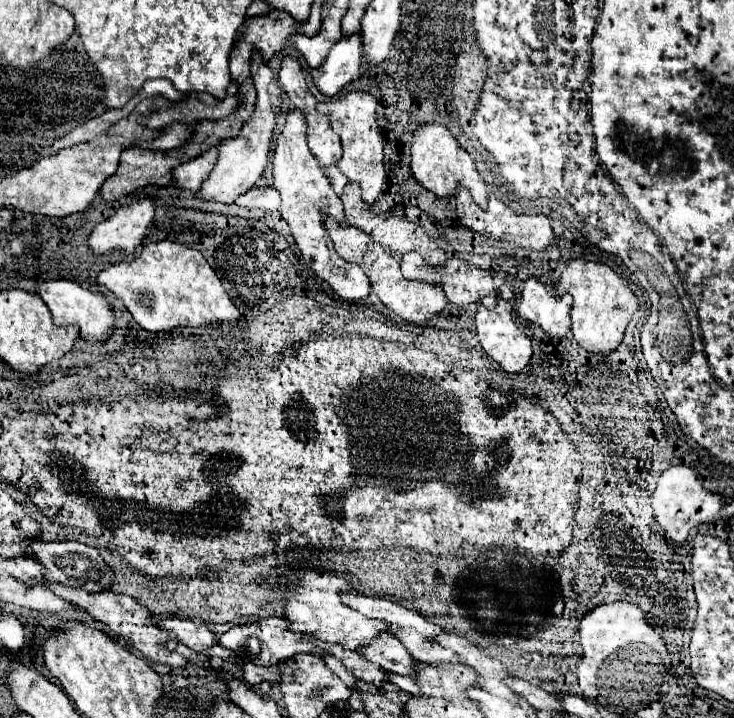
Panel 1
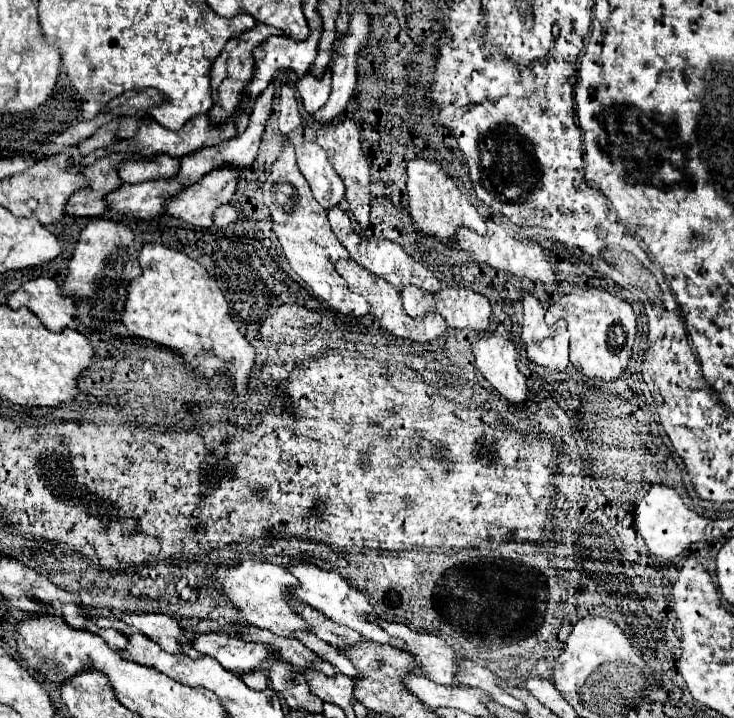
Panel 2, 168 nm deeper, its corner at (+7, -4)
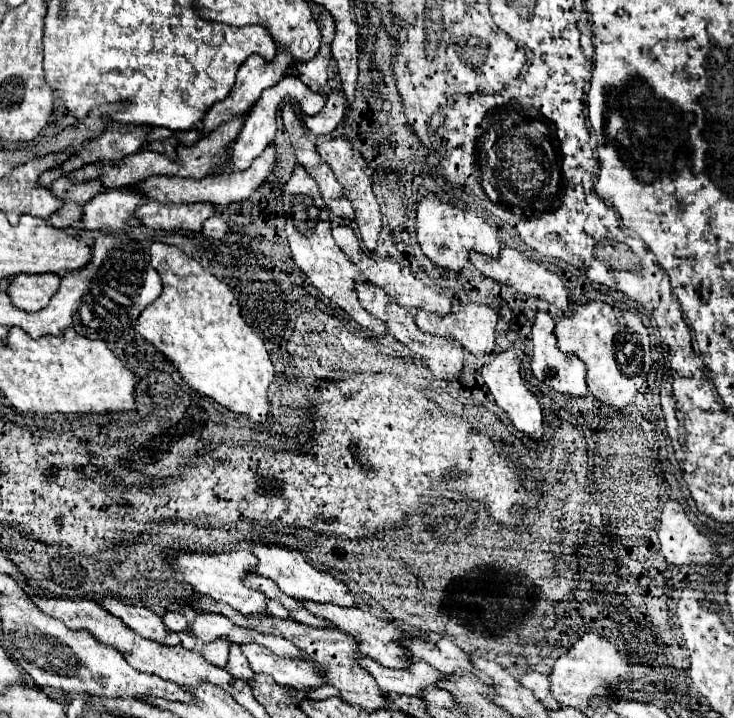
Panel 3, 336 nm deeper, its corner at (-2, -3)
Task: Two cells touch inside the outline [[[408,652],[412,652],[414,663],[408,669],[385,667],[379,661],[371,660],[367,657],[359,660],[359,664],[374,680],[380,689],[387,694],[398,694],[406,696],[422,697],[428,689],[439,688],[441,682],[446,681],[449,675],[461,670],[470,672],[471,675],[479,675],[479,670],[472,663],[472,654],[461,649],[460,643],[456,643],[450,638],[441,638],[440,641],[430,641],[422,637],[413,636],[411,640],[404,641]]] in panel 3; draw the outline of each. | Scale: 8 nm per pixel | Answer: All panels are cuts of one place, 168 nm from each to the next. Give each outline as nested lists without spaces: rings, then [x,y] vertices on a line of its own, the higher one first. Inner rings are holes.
[[[413,636],[411,640],[404,641],[408,652],[412,652],[412,658],[432,664],[435,669],[453,675],[461,670],[470,672],[471,675],[479,675],[479,670],[472,663],[472,654],[461,649],[460,643],[450,638],[441,638],[440,641],[430,641],[422,637]]]
[[[367,657],[359,660],[359,664],[387,694],[422,697],[428,689],[439,688],[441,682],[449,677],[449,674],[438,671],[432,664],[418,658],[408,669],[385,667]]]

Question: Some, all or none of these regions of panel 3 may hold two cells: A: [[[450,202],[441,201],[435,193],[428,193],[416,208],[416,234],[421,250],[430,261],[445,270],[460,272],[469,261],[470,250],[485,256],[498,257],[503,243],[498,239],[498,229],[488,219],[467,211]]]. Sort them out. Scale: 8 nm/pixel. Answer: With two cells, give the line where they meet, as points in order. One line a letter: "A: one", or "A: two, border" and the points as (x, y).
A: one

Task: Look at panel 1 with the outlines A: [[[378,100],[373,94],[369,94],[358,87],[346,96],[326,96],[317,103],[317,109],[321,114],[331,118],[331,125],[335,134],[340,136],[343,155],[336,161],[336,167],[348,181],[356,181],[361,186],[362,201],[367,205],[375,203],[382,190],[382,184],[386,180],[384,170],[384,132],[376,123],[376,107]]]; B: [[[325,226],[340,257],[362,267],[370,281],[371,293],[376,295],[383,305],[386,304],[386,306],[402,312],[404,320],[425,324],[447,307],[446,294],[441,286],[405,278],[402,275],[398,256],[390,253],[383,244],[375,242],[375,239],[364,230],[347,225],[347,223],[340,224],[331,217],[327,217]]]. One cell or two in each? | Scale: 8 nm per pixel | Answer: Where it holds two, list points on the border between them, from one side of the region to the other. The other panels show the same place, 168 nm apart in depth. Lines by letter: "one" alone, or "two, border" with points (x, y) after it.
A: one
B: one

